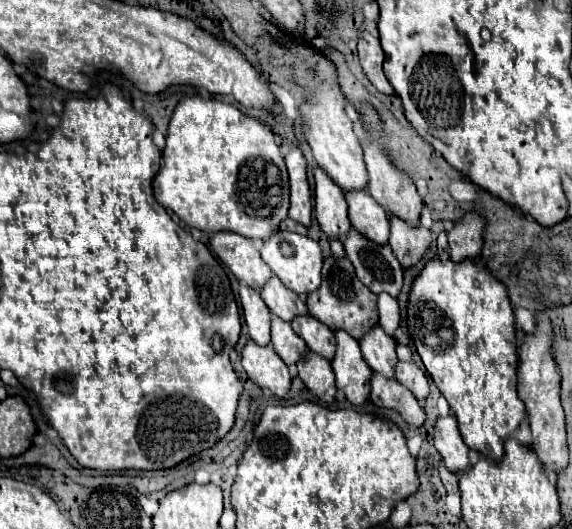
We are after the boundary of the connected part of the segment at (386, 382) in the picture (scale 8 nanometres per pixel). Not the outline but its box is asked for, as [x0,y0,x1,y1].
[370,372,424,426]

